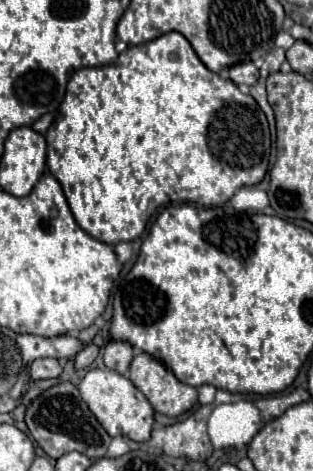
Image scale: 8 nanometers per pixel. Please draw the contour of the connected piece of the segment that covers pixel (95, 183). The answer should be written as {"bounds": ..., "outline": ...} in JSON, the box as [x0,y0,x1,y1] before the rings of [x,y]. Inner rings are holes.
{"bounds":[46,31,270,245],"outline":[[[176,31],[164,33],[162,37],[158,37],[150,43],[128,47],[124,53],[120,53],[118,61],[112,65],[78,69],[68,81],[66,97],[60,105],[56,119],[52,121],[52,125],[46,133],[46,141],[48,141],[48,161],[46,161],[48,169],[60,181],[76,223],[88,235],[92,235],[108,245],[116,245],[120,241],[134,241],[136,237],[140,237],[148,219],[152,217],[152,213],[166,203],[172,203],[172,201],[186,203],[188,201],[188,203],[198,203],[204,207],[226,203],[238,191],[238,187],[248,187],[248,185],[260,183],[266,175],[268,159],[270,159],[270,131],[268,131],[268,121],[266,121],[264,111],[258,107],[258,103],[250,95],[244,95],[232,81],[224,81],[214,71],[210,71],[198,59],[198,55],[194,53],[188,39]]]}

